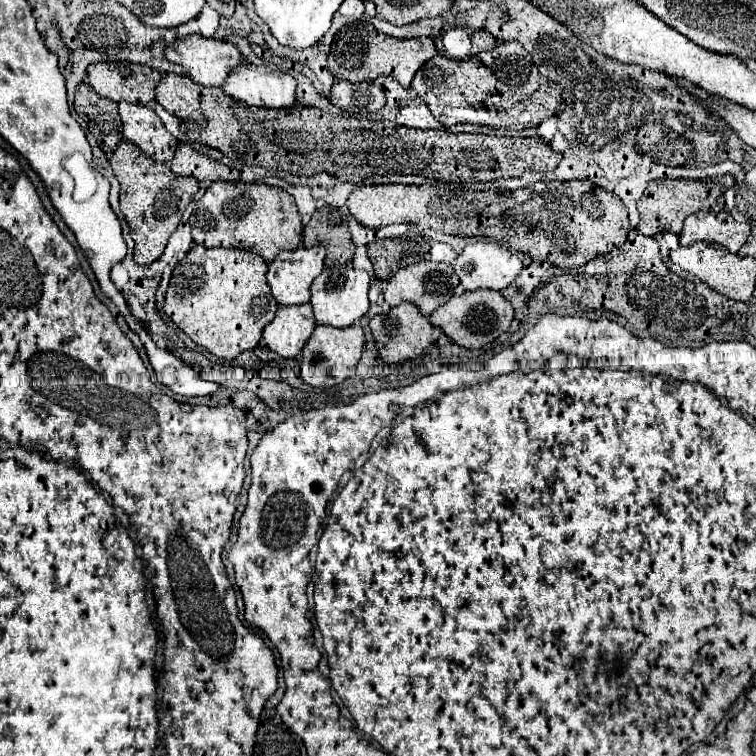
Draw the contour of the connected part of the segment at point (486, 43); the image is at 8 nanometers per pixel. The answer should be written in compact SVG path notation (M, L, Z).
M479 29L479 31L471 31L471 51L469 55L477 55L481 51L493 49L497 45L497 39L493 39L493 35L489 35L487 31Z

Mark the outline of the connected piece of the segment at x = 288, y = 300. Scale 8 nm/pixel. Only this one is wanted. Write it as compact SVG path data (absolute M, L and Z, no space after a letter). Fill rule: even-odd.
M325 247L281 251L269 265L267 283L279 305L301 305L311 297L311 283L323 271Z

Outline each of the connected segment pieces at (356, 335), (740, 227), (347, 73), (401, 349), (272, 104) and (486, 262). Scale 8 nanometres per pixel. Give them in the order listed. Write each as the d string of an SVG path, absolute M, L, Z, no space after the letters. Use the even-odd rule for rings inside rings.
M359 323L349 325L345 329L337 329L331 325L317 325L313 335L303 347L301 359L301 377L305 383L313 387L333 387L345 379L345 367L355 367L361 359L361 351L365 345L365 333Z
M727 211L719 213L693 213L685 219L685 225L679 233L681 245L691 245L695 241L709 241L727 247L731 253L737 253L739 247L747 241L751 231L749 223L735 221Z
M355 21L343 25L333 43L327 59L327 69L335 79L347 79L351 83L375 81L377 75L393 75L403 87L409 87L417 69L431 57L437 55L437 47L429 37L411 37L395 39L385 33L379 33L369 21Z
M403 301L401 305L393 307L389 313L373 317L369 321L369 327L373 331L379 355L387 363L405 363L409 359L415 359L423 349L433 345L439 339L439 335L443 333L439 327L433 327L429 323L429 319L423 313L419 313L417 305L411 303L411 301Z
M243 65L231 75L231 79L227 79L223 91L253 107L289 109L295 105L297 79L263 65Z
M471 243L453 263L463 289L481 287L503 291L521 273L521 257L493 243Z

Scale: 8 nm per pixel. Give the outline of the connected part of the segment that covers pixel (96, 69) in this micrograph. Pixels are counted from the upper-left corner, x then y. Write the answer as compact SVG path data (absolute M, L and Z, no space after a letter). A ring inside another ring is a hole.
M91 63L87 67L89 85L111 101L127 101L135 105L147 105L155 99L155 87L161 81L161 73L139 63Z

